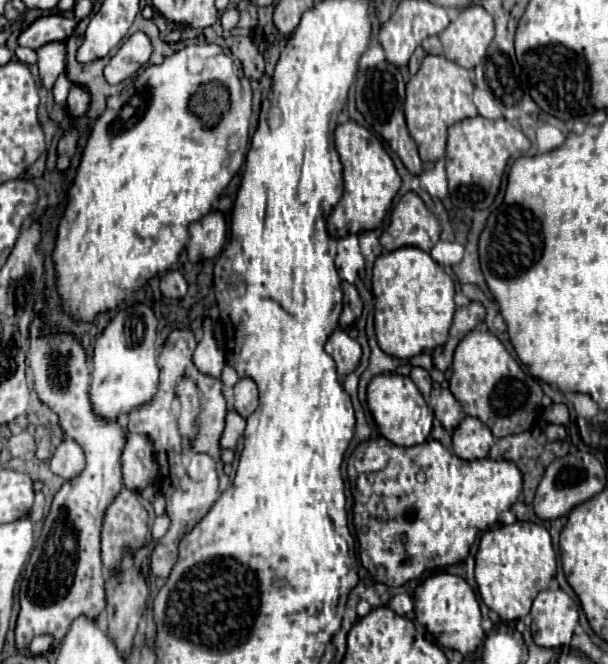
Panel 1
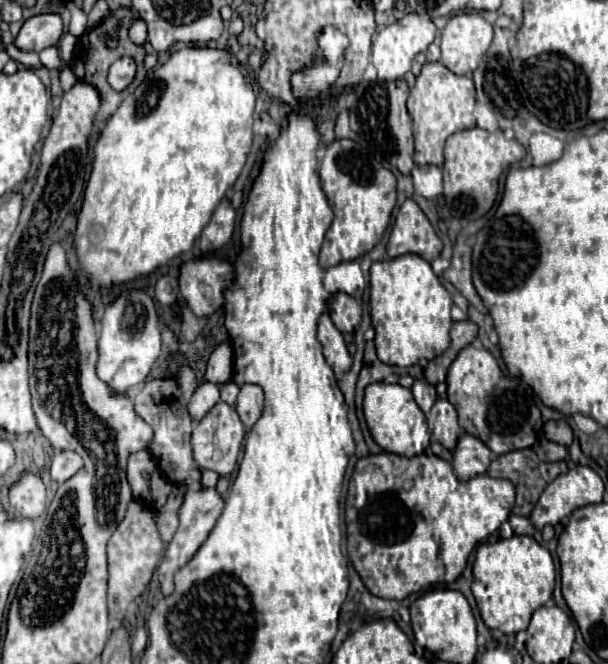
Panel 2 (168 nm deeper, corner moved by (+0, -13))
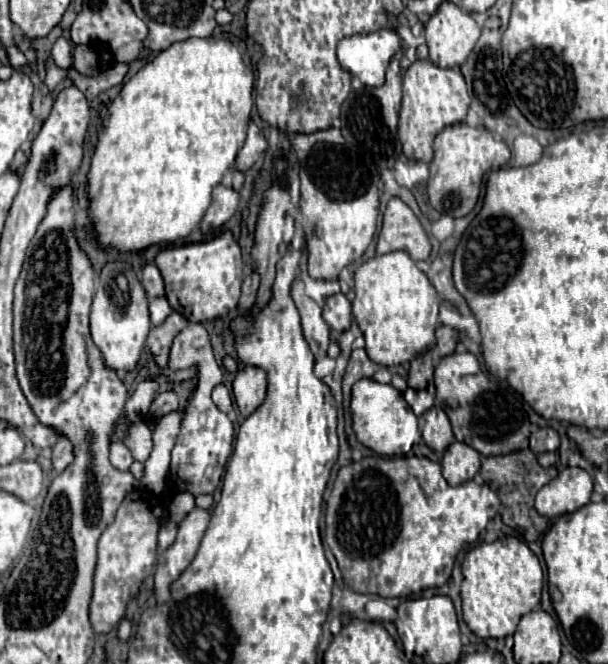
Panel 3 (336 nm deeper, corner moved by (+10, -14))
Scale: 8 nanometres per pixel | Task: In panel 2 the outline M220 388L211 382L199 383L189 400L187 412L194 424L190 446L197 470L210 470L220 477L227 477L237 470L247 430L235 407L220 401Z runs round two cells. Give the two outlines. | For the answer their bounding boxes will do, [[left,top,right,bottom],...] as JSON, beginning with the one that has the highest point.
[[187,382,220,424],[190,400,246,477]]

